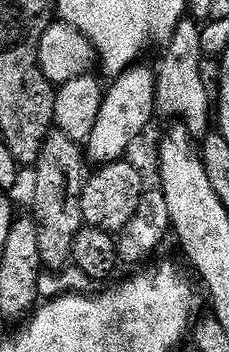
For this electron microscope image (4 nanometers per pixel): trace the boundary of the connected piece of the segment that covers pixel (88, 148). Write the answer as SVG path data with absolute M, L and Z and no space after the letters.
M143 62L137 63L110 81L111 88L109 84L101 102L101 110L97 114L97 126L93 126L93 134L85 142L85 156L90 163L92 160L92 165L100 166L124 159L128 155L126 152L134 146L135 139L150 126L151 119L156 119L155 68L146 68L145 65Z

